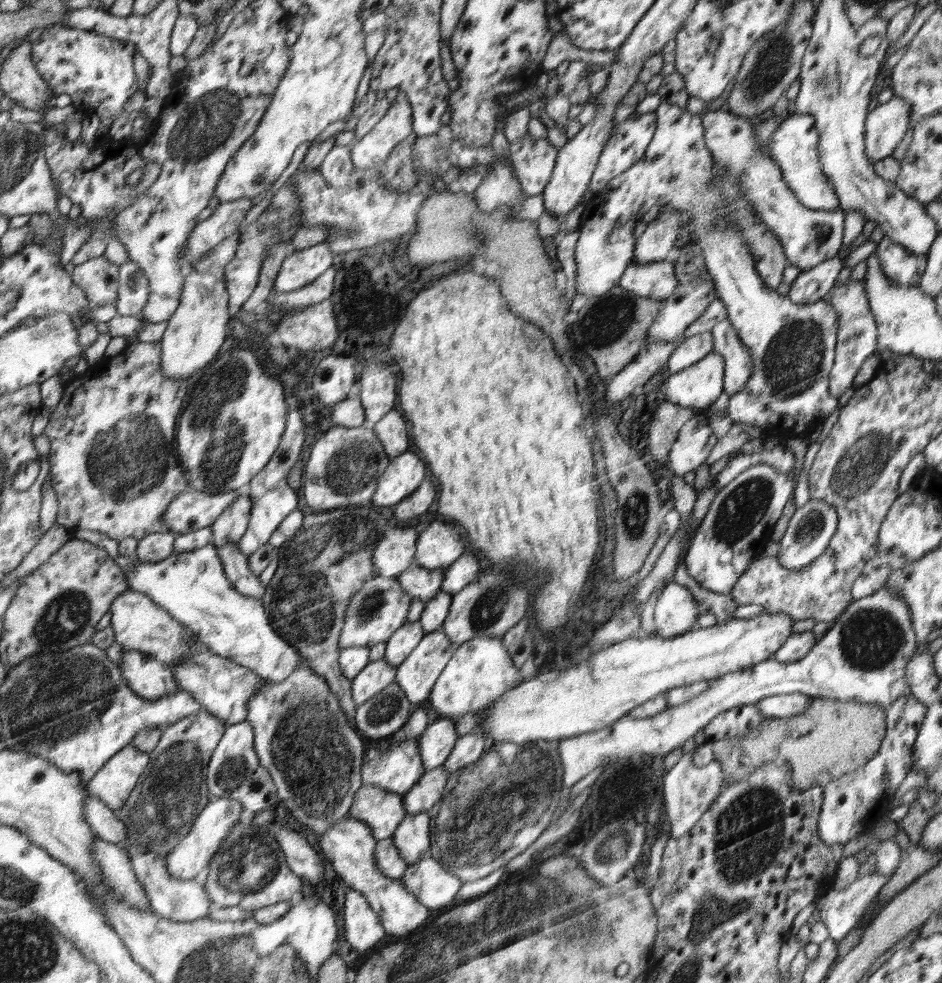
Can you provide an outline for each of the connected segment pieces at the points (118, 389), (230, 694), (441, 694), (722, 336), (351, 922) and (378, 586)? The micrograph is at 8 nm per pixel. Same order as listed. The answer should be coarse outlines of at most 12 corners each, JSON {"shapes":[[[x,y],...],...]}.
{"shapes":[[[130,341],[45,435],[59,524],[168,532],[191,378]],[[194,641],[174,670],[227,729],[247,721],[264,683],[252,669]],[[500,637],[463,642],[428,698],[442,718],[523,681]],[[728,319],[716,324],[713,352],[726,359],[724,389],[751,380],[754,355]],[[348,888],[344,936],[358,954],[386,936],[361,892]],[[376,574],[347,606],[340,649],[370,648],[408,624],[413,597]]]}

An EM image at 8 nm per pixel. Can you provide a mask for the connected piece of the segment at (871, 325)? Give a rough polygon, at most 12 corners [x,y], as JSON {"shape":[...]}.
{"shape":[[865,278],[822,300],[839,314],[830,393],[840,398],[877,350]]}

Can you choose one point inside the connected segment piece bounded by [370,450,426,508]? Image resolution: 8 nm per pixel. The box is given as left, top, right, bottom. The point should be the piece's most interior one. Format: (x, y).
(403, 475)

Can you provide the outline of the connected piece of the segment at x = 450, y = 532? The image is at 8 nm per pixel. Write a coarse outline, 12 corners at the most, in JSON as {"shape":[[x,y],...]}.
{"shape":[[432,522],[419,533],[415,562],[448,568],[464,554],[450,522]]}

